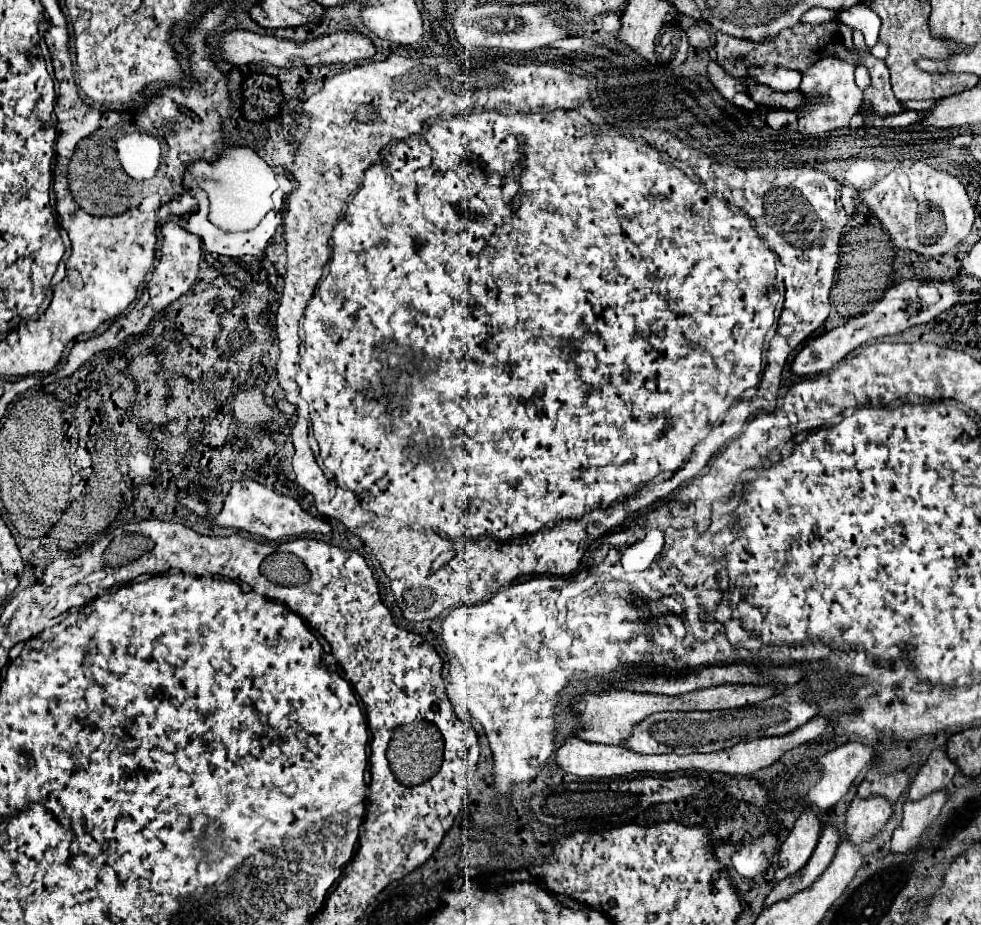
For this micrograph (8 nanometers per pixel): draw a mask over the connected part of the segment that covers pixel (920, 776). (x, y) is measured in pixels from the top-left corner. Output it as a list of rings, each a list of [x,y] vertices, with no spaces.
[[[944,748],[934,750],[930,754],[928,762],[920,768],[916,778],[912,780],[910,790],[908,790],[908,800],[916,802],[916,800],[920,800],[920,798],[924,798],[936,790],[946,790],[950,780],[956,774],[956,770],[958,770],[956,764],[948,760]]]

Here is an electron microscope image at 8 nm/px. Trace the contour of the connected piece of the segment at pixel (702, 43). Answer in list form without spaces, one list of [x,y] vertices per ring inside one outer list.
[[[692,26],[692,28],[688,30],[688,40],[690,40],[690,44],[692,44],[694,48],[704,48],[704,50],[708,50],[708,48],[712,46],[712,38],[710,38],[708,30],[702,28],[702,26]]]

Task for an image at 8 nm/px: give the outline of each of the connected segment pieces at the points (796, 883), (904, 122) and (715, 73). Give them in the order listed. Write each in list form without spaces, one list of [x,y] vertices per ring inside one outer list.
[[[826,826],[824,832],[822,832],[822,836],[820,836],[820,842],[818,842],[814,854],[808,860],[808,864],[800,872],[784,878],[782,882],[778,882],[774,886],[774,890],[772,890],[774,900],[790,898],[792,894],[796,894],[796,892],[806,890],[808,886],[812,886],[822,876],[822,872],[830,866],[830,862],[832,862],[832,858],[836,854],[838,844],[840,844],[838,830],[834,826]]]
[[[906,110],[902,114],[894,114],[894,116],[884,116],[884,118],[870,118],[866,120],[868,126],[910,126],[920,122],[920,112],[918,110]]]
[[[714,60],[708,64],[708,74],[710,74],[712,84],[714,84],[714,86],[720,90],[720,94],[722,94],[724,98],[728,98],[728,100],[732,100],[732,96],[734,96],[736,92],[746,92],[744,86],[742,86],[742,82],[736,82],[736,78],[724,74],[724,70],[722,70],[720,66],[716,66]]]

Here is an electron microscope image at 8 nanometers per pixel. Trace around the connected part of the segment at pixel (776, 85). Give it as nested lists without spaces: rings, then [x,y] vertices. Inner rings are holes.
[[[774,68],[774,70],[752,70],[752,76],[758,78],[758,82],[772,86],[774,90],[780,92],[788,92],[788,90],[796,90],[800,86],[802,74],[798,74],[796,70],[784,70],[784,68]]]

